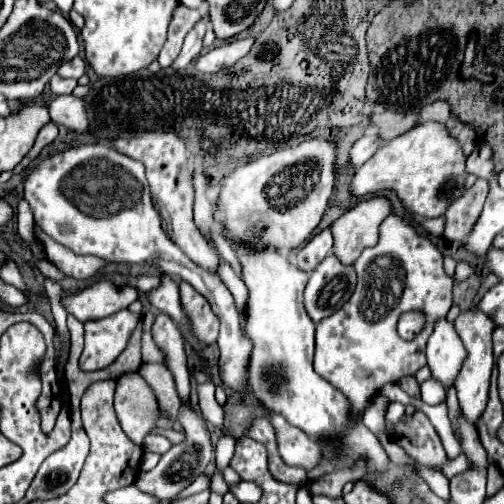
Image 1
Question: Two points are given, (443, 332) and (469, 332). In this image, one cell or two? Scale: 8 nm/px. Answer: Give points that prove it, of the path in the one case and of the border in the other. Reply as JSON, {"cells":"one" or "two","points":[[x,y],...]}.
{"cells":"two","points":[[453,323],[467,351],[466,358],[461,364],[460,372],[457,372],[454,385]]}

